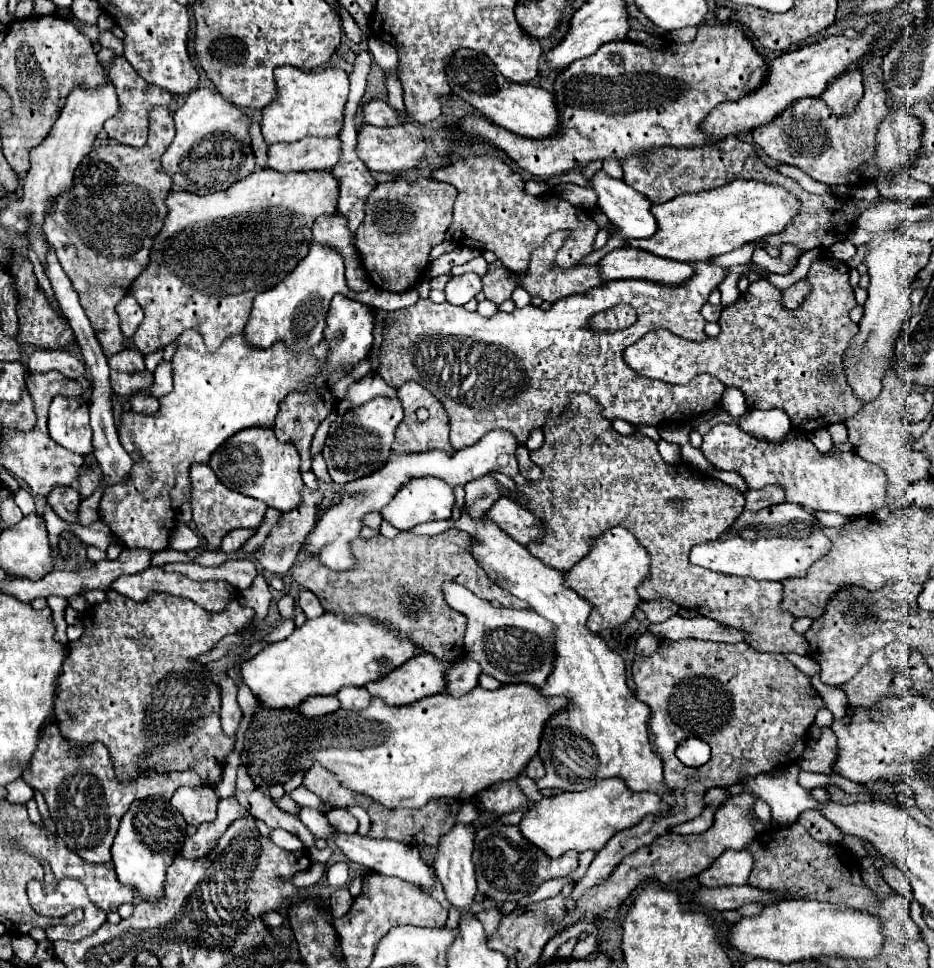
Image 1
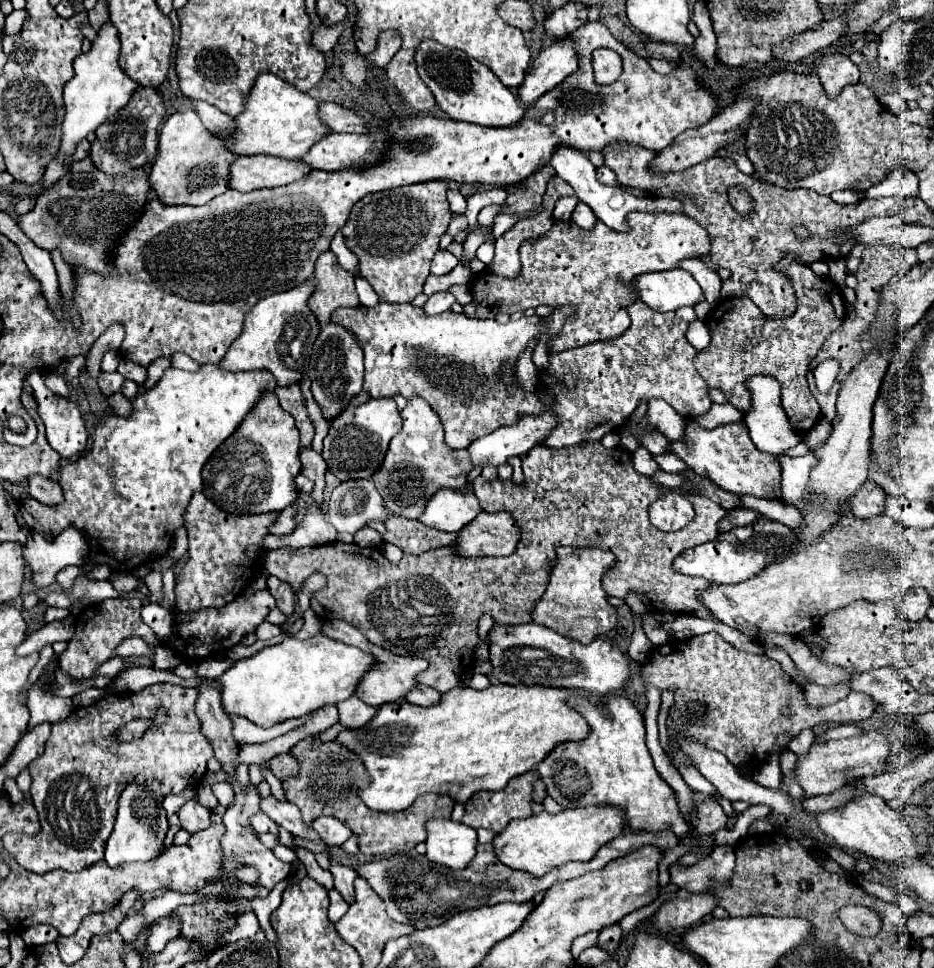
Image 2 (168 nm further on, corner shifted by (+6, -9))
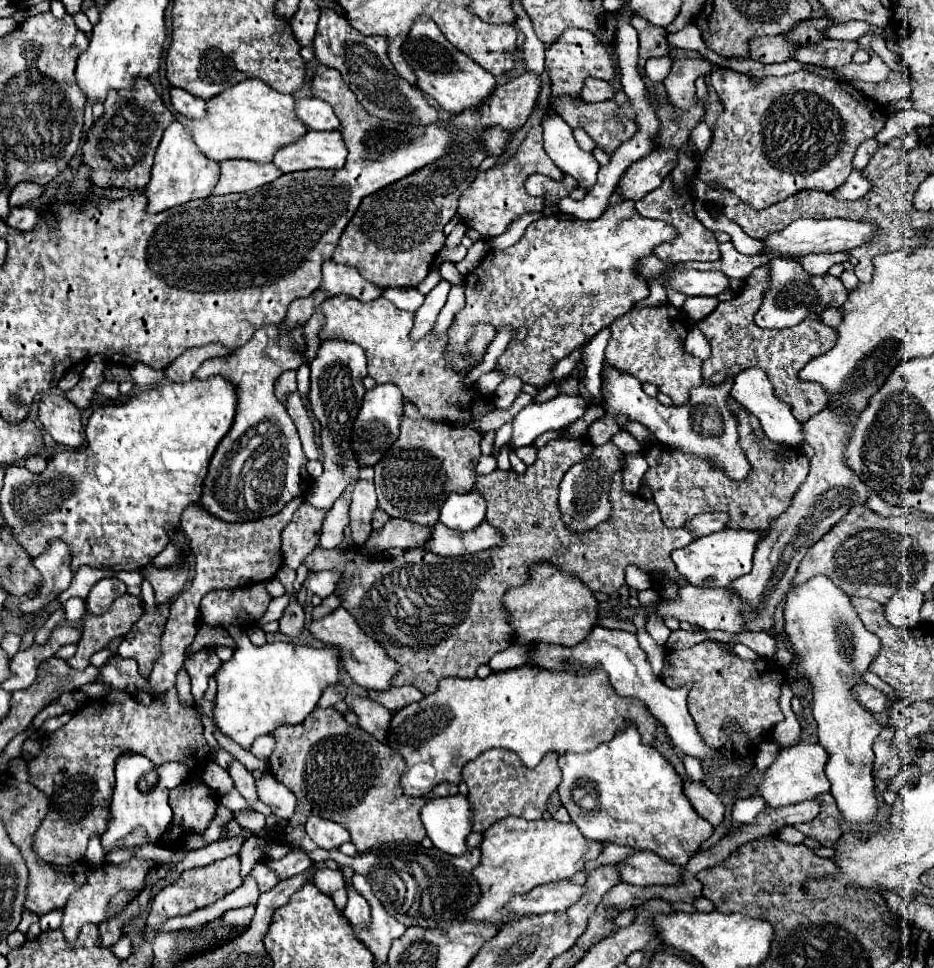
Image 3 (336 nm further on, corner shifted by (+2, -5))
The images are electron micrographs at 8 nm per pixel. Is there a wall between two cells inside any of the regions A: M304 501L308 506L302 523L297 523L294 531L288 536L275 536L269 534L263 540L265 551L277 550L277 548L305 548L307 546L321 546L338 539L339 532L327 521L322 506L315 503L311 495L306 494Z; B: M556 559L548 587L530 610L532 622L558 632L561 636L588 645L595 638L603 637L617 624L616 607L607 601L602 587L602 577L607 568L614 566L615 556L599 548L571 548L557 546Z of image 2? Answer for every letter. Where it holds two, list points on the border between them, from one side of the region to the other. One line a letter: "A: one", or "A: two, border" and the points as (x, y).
A: one
B: one

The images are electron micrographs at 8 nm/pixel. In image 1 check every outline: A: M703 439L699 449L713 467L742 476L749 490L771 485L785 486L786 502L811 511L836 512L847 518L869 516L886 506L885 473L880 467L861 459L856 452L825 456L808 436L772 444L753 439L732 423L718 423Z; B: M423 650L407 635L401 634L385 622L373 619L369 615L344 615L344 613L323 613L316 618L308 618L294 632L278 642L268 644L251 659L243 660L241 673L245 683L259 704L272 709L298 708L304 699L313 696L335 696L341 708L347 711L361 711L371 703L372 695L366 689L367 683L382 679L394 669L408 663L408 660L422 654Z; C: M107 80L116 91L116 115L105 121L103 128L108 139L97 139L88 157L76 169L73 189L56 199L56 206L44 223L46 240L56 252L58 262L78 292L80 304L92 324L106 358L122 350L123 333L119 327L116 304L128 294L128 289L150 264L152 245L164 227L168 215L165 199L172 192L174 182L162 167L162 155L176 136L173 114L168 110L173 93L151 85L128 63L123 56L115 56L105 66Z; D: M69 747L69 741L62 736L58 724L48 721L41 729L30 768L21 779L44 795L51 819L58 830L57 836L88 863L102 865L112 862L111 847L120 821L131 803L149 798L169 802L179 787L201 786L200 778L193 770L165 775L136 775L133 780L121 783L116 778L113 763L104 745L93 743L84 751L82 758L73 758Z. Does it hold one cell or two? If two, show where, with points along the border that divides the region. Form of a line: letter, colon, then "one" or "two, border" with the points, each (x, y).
A: one
B: two, border (365, 686), (344, 686), (335, 696)
C: two, border (166, 106), (157, 105), (148, 112), (147, 137), (143, 145), (132, 146), (109, 138)
D: one

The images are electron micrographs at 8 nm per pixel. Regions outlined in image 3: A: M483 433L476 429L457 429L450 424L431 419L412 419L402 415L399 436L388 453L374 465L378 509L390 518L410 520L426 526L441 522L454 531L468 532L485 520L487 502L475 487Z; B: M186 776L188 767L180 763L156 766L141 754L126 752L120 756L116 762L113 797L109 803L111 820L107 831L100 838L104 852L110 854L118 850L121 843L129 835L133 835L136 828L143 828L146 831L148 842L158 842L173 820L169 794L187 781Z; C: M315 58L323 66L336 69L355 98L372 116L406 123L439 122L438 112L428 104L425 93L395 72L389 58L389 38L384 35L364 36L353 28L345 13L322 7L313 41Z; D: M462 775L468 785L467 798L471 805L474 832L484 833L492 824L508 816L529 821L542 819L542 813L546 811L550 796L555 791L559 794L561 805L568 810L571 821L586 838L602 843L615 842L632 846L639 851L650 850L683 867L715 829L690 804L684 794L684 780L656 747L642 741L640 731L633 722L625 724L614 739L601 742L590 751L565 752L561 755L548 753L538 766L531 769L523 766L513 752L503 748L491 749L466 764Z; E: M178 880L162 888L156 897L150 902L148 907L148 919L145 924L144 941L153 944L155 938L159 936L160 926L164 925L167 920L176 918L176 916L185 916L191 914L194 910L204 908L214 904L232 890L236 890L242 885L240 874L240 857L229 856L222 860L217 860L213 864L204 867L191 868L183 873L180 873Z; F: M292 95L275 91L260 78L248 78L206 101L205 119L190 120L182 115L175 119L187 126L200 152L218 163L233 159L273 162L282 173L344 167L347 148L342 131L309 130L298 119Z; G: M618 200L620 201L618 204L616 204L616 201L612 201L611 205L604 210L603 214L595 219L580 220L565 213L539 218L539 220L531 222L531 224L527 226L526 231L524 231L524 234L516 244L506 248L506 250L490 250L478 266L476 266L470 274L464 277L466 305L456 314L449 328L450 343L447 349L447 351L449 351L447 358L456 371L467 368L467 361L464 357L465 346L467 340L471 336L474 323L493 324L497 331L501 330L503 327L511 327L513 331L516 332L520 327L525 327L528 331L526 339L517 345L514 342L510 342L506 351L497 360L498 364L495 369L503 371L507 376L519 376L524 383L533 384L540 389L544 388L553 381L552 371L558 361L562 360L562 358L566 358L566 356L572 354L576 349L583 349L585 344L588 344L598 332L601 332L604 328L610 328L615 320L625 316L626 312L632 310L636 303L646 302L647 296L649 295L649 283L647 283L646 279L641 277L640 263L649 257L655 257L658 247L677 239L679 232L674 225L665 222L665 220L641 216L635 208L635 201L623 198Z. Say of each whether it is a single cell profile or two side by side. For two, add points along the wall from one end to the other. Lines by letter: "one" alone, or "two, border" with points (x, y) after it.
A: two, border (474, 487), (464, 493), (452, 491), (440, 506), (438, 513), (439, 521)
B: one
C: one
D: two, border (559, 755), (556, 760), (560, 771), (557, 790)
E: one
F: two, border (309, 130), (292, 144), (282, 147), (273, 156), (273, 161)
G: one

